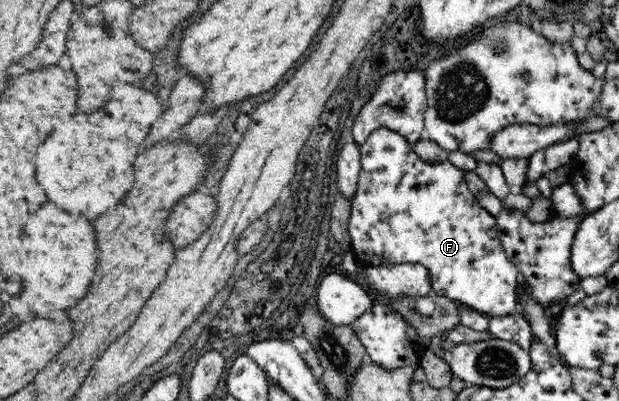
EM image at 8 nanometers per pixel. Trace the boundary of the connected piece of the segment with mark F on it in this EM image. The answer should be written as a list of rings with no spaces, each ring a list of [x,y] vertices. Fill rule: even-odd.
[[[377,128],[370,132],[369,138],[360,146],[361,156],[359,178],[357,180],[357,191],[355,197],[352,198],[351,218],[349,218],[349,235],[352,241],[352,251],[355,259],[363,266],[369,267],[385,267],[390,265],[399,265],[404,263],[421,264],[429,271],[429,279],[431,279],[432,294],[450,298],[457,301],[461,306],[475,309],[487,316],[507,316],[507,314],[518,314],[517,296],[515,296],[515,288],[518,285],[517,276],[520,274],[518,269],[509,260],[505,254],[505,249],[499,239],[496,230],[496,217],[493,217],[485,208],[476,202],[474,195],[467,186],[467,181],[463,177],[463,171],[448,160],[444,163],[429,165],[422,161],[413,146],[405,140],[404,136],[393,132],[388,128]]]

